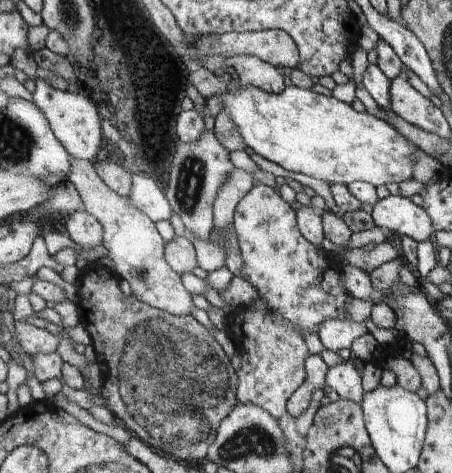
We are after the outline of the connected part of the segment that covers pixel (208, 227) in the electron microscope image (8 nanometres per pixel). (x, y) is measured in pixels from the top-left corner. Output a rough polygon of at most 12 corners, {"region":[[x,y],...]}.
{"region":[[213,131],[180,142],[164,183],[197,239],[211,242],[217,191],[236,167]]}

